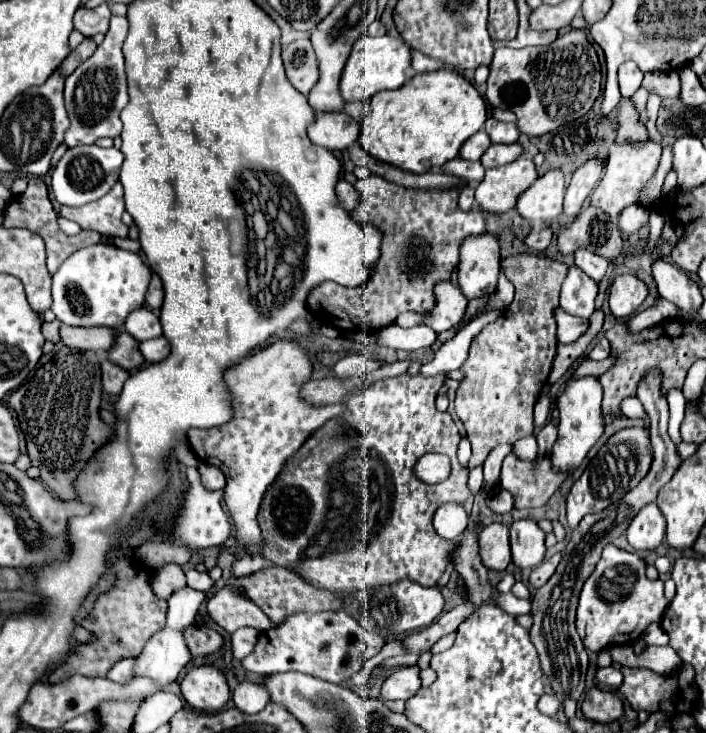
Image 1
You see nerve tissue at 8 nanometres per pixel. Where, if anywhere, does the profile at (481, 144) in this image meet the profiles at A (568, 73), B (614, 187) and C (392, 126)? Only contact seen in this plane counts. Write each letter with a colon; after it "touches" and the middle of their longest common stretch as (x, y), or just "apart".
A: apart
B: apart
C: touches (467, 139)

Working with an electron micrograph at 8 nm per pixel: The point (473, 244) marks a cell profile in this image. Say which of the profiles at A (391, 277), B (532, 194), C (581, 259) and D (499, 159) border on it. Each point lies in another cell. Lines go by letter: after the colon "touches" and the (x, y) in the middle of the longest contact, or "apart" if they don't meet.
A: touches (463, 242)
B: apart
C: apart
D: apart

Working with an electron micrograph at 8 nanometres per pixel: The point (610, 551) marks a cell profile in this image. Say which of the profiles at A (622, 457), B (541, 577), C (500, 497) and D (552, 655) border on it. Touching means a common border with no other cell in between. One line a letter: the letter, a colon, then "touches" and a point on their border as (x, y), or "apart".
A: apart
B: apart
C: apart
D: touches (596, 566)

